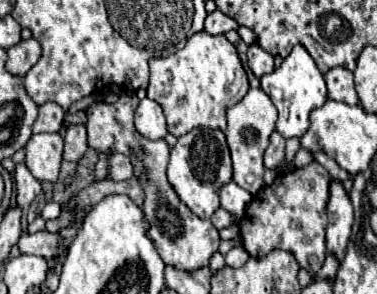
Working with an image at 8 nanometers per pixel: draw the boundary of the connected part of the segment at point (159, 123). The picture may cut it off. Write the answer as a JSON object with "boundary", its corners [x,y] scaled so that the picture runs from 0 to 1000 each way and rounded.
{"boundary":[[[390,330],[374,337],[369,364],[358,371],[358,432],[390,473],[438,473],[448,452],[427,357]]]}

